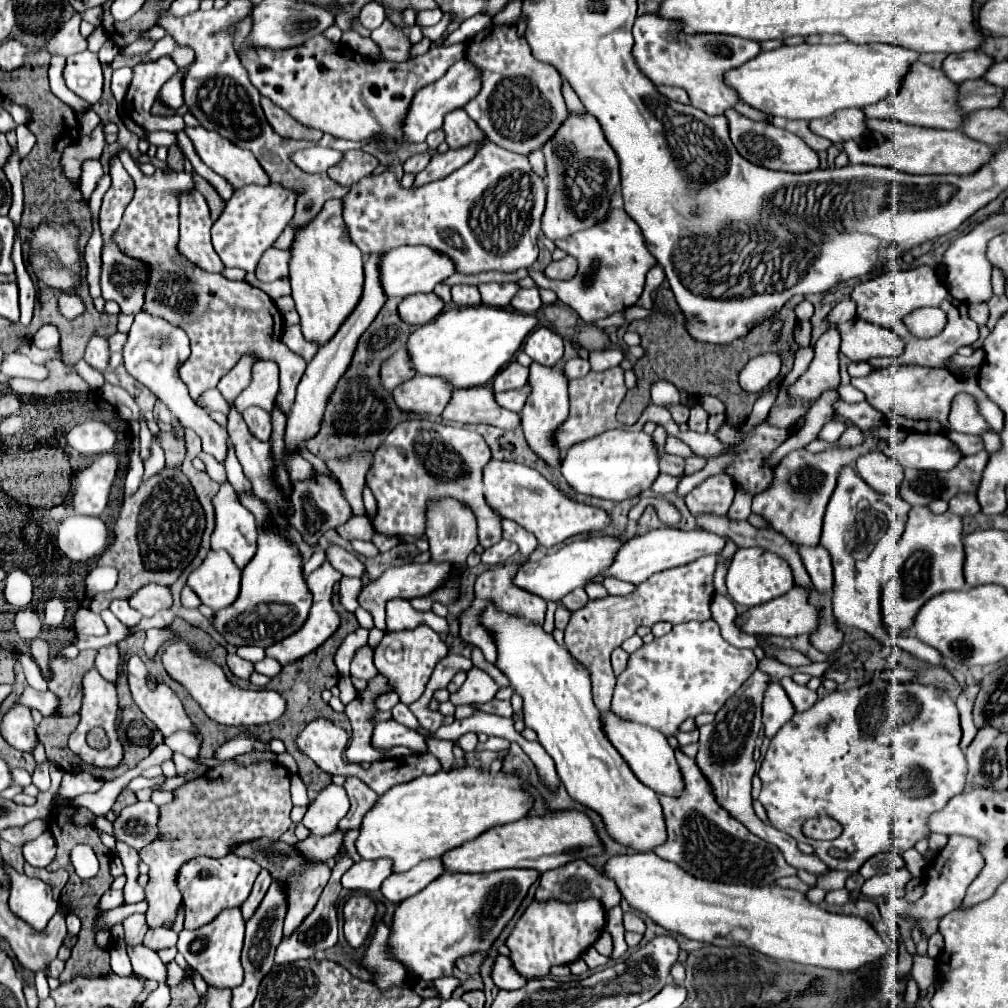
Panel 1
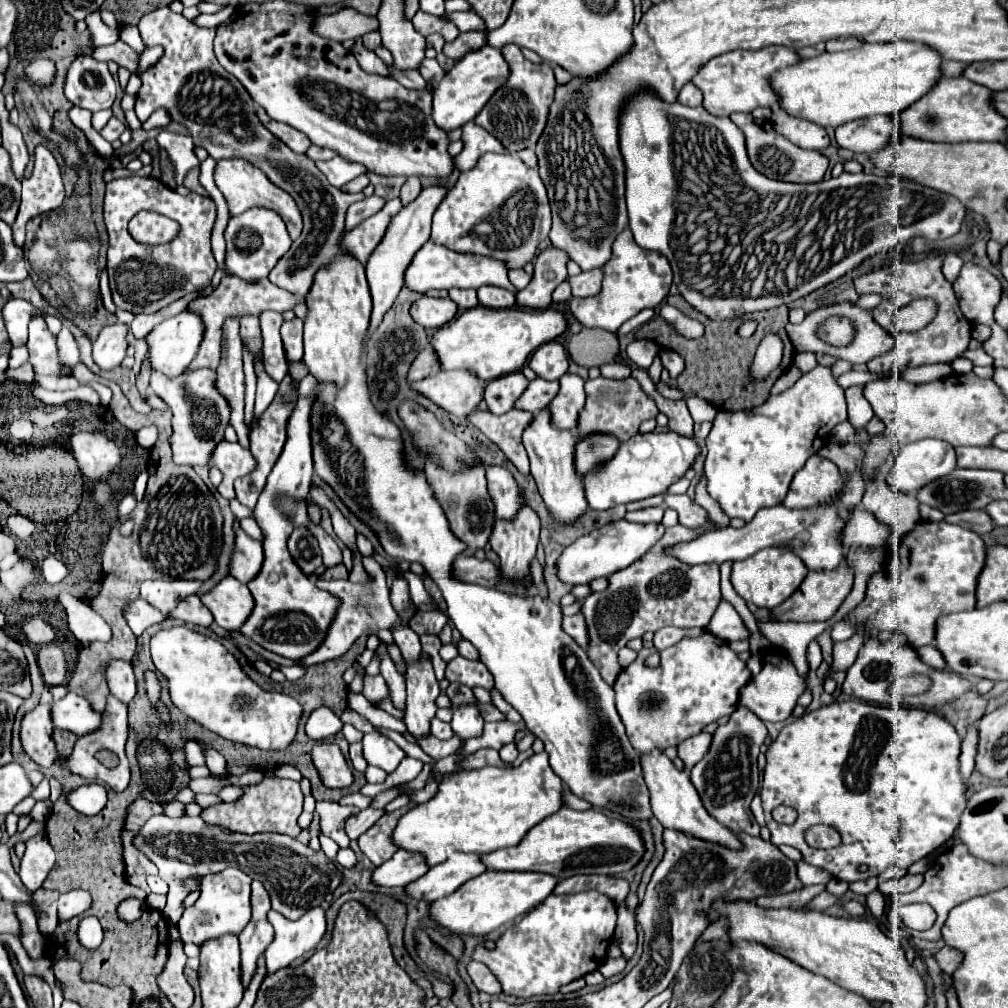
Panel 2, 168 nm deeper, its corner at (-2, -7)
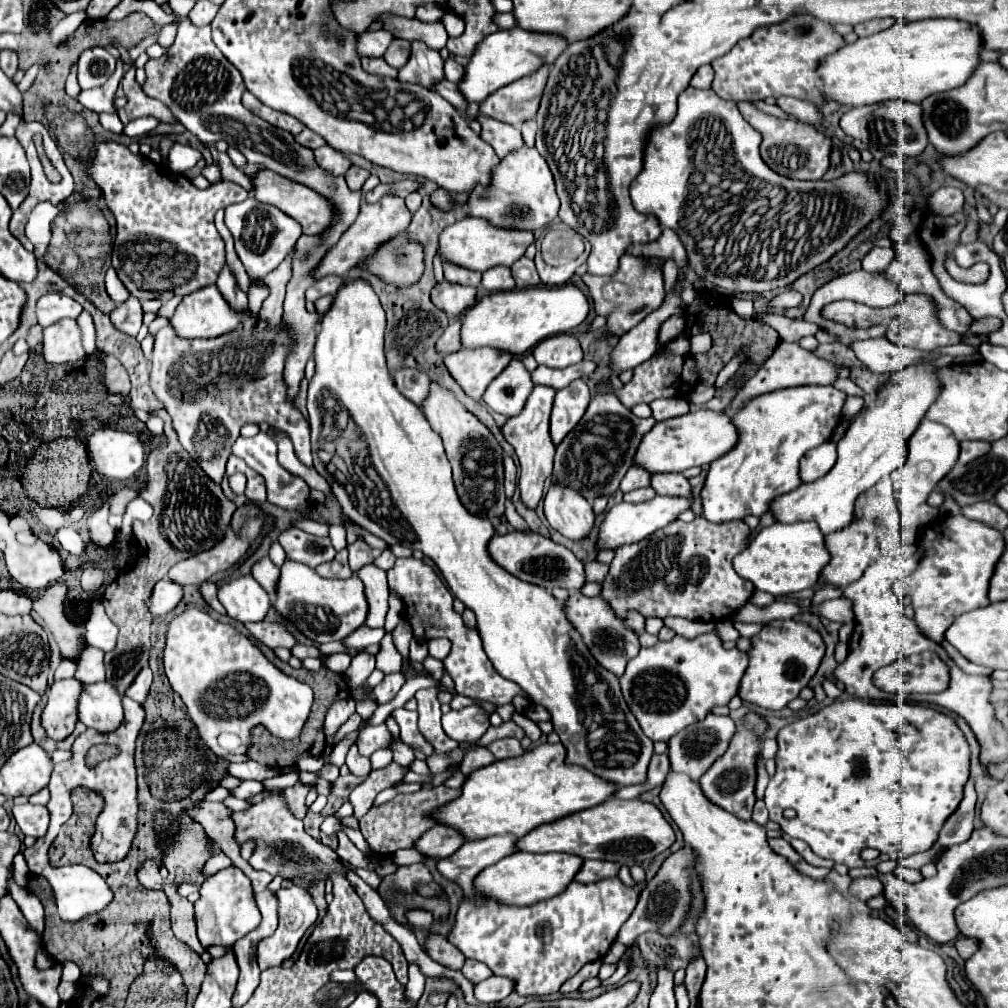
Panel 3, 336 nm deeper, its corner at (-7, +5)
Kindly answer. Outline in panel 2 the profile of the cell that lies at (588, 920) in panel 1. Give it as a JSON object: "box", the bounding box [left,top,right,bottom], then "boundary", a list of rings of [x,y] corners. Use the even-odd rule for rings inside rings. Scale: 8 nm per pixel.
{"box":[473,891,617,999],"boundary":[[[597,891],[549,895],[549,899],[529,911],[515,927],[509,927],[493,951],[479,945],[473,959],[491,967],[505,995],[521,999],[533,995],[555,995],[561,985],[581,979],[601,967],[607,959],[615,921],[617,907],[613,907],[609,897]]]}

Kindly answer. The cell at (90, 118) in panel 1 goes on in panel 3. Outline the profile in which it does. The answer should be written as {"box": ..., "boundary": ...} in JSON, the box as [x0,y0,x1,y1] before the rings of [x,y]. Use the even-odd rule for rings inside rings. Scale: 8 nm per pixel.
{"box":[78,57,124,111],"boundary":[[[118,57],[118,63],[116,63],[116,71],[114,75],[98,89],[90,89],[90,91],[80,91],[78,93],[78,101],[84,105],[84,107],[96,107],[96,111],[112,111],[112,99],[114,99],[114,93],[116,93],[116,87],[118,83],[122,81],[124,77],[124,61],[122,57]]]}

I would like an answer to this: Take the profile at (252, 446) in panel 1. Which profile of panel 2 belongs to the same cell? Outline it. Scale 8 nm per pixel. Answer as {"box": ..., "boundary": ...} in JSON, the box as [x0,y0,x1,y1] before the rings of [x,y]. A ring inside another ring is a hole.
{"box":[217,319,249,447],"boundary":[[[227,319],[225,321],[225,337],[223,337],[223,357],[217,369],[217,389],[227,399],[231,407],[231,425],[237,431],[239,445],[247,447],[249,441],[249,427],[245,425],[245,373],[243,373],[243,345],[239,337],[239,321]]]}

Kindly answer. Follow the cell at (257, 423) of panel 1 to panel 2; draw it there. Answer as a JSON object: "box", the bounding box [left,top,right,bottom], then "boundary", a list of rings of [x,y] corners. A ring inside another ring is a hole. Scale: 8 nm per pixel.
{"box":[251,361,279,429],"boundary":[[[263,361],[257,363],[259,371],[257,373],[257,399],[255,399],[255,407],[253,407],[253,421],[251,421],[251,429],[257,427],[257,419],[267,411],[267,407],[273,403],[279,385],[265,373],[263,369]]]}

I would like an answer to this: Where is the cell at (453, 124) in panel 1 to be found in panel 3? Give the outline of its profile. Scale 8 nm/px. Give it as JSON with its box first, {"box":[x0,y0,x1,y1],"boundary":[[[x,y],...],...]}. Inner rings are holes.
{"box":[478,117,524,159],"boundary":[[[478,117],[478,121],[482,125],[480,137],[496,151],[496,155],[500,159],[506,157],[508,153],[518,151],[520,147],[524,147],[524,139],[520,135],[520,129],[516,129],[508,123],[490,119],[490,117]]]}

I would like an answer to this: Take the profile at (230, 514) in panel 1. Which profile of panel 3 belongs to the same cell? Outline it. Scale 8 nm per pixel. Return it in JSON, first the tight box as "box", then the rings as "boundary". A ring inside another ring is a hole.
{"box":[252,559,280,587],"boundary":[[[260,559],[254,567],[252,567],[252,577],[262,585],[262,587],[276,587],[278,579],[280,579],[280,569],[268,559]]]}

